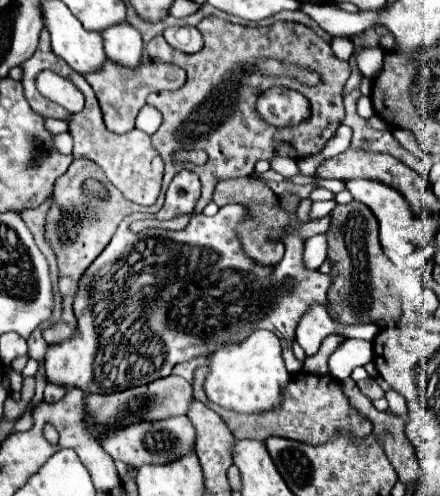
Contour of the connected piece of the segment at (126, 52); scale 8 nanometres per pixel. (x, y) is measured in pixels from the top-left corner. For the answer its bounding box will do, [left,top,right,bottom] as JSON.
[102,23,144,67]

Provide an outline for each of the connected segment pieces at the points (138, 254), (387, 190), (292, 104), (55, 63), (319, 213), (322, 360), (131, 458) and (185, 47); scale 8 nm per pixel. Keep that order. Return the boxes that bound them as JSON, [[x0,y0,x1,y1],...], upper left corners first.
[[44,203,334,395],[346,179,412,247],[256,87,310,127],[20,29,164,205],[310,201,336,219],[303,339,334,375],[100,415,196,471],[164,27,202,53]]

